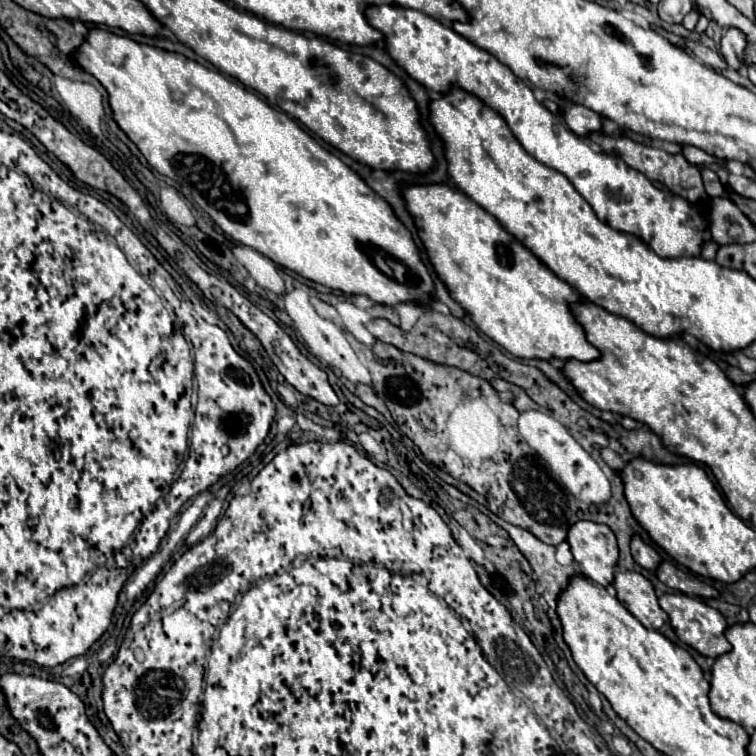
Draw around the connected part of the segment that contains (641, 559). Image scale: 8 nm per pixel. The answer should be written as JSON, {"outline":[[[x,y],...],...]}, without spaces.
{"outline":[[[640,537],[632,539],[632,557],[640,567],[644,567],[652,573],[658,569],[658,563],[662,563],[662,557],[650,545],[646,545]]]}

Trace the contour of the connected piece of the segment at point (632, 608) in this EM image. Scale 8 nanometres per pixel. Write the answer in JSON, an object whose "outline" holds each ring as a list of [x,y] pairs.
{"outline":[[[618,571],[614,575],[614,589],[616,597],[626,609],[646,627],[646,629],[660,629],[668,615],[658,605],[656,593],[652,583],[634,571]]]}

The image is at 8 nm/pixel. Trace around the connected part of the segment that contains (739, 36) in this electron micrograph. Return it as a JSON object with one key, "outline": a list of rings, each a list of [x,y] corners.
{"outline":[[[726,29],[720,41],[720,53],[726,59],[728,67],[738,71],[744,65],[744,49],[746,49],[746,35],[740,29]]]}

